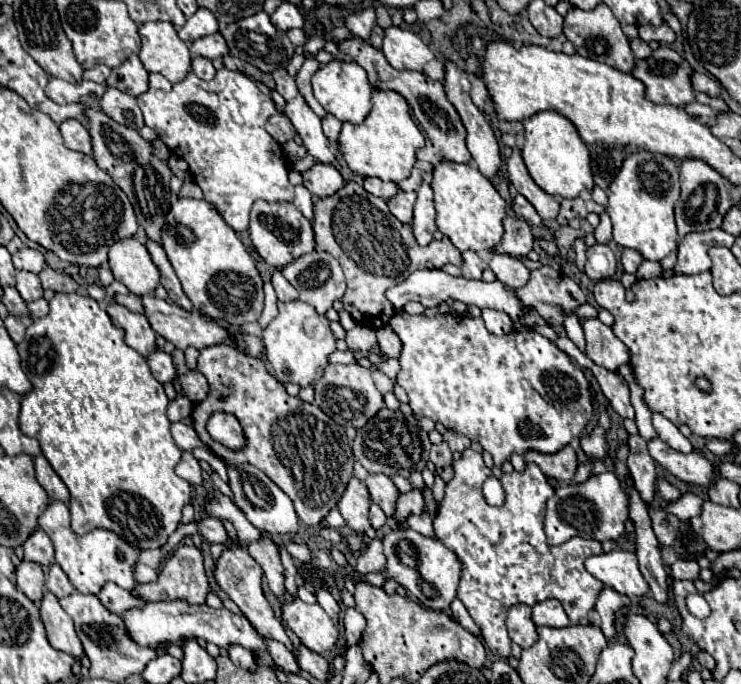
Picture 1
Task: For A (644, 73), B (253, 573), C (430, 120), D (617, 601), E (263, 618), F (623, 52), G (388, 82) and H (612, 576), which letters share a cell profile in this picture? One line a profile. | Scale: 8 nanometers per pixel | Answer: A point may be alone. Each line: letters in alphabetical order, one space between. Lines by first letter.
A
B E
C G
D
F
H

